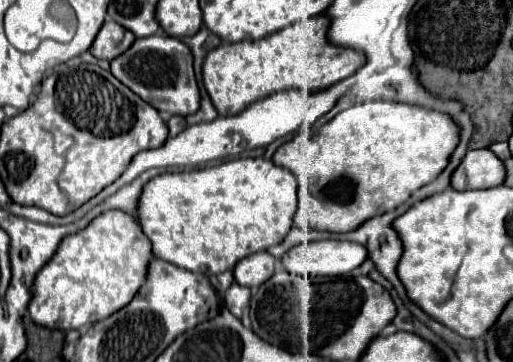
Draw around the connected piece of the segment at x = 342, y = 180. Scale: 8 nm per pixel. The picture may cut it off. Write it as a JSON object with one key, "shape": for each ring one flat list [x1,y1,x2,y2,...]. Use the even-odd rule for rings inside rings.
{"shape":[[363,101,335,115,315,137,303,141,299,133,295,139,283,143,273,155,273,161,279,167,291,169,299,175,301,191,295,213,299,227,347,233,355,231,355,227,363,225,367,219,393,211,395,207,403,205,417,189,429,185,447,167,451,153,459,145,459,135,461,129,451,115,409,103]]}

